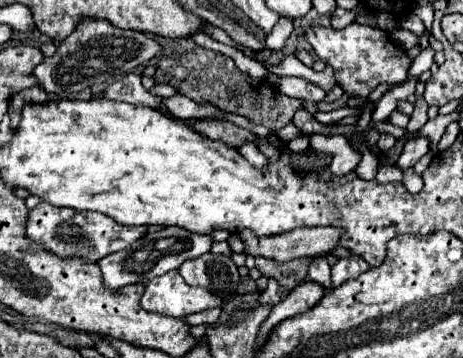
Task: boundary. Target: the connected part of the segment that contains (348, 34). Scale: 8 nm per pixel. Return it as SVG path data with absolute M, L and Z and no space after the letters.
M349 24L341 30L311 26L305 30L307 42L313 46L315 54L335 70L335 80L347 94L353 96L369 96L379 84L399 84L407 78L407 70L411 60L407 58L403 48L397 48L381 28Z

